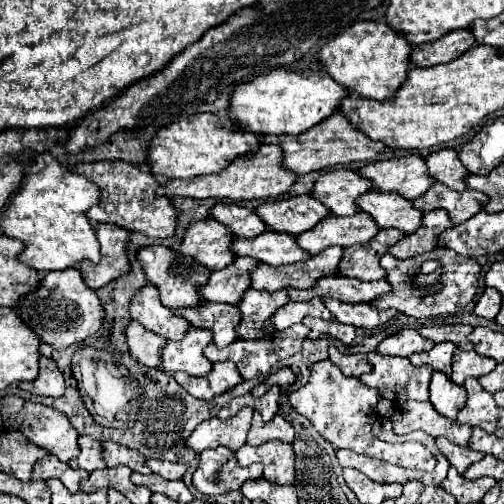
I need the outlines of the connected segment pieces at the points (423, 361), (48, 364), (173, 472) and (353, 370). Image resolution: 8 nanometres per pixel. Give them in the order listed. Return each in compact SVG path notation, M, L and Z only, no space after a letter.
M438 343L432 347L432 351L428 353L416 353L416 355L410 355L408 359L414 363L414 365L430 365L434 371L442 371L446 375L450 375L452 371L452 353L454 353L456 345L452 343Z
M40 357L40 375L32 383L22 383L20 389L32 393L32 395L44 395L44 397L60 397L66 391L64 377L56 363L48 357Z
M148 459L146 465L152 469L152 473L156 473L156 475L160 475L160 477L164 477L164 479L182 479L184 473L186 473L186 469L188 469L188 467L182 465L182 463L156 461L156 459Z
M330 347L328 349L328 357L330 361L346 375L346 377L360 377L368 371L372 371L368 359L364 353L358 353L358 355L344 355L340 353L336 347Z

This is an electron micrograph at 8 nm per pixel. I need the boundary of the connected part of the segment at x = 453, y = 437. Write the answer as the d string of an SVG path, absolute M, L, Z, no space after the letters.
M404 401L396 407L392 415L392 425L396 435L406 435L416 429L426 431L432 437L446 437L454 445L466 447L472 435L472 427L458 425L452 419L444 419L444 415L436 413L430 401Z

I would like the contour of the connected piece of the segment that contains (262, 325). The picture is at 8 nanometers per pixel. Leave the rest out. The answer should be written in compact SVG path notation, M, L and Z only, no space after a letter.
M248 289L238 305L242 311L242 339L262 339L268 331L272 331L274 325L270 319L276 309L286 303L290 303L286 289L274 293Z

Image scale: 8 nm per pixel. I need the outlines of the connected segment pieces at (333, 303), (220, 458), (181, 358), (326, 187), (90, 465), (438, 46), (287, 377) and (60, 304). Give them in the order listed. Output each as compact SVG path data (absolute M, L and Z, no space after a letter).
M322 299L322 301L340 323L354 325L354 327L364 327L364 329L376 329L382 323L386 323L392 317L398 315L396 309L380 311L380 309L376 309L372 305L366 305L366 303L358 303L358 305L350 303L348 305L348 303L340 303L336 299Z
M216 447L200 453L198 469L194 471L192 485L202 495L220 495L220 489L234 491L246 481L258 481L263 477L263 465L254 463L252 467L240 467L234 453L226 447Z
M192 327L182 341L168 341L162 349L162 369L168 373L184 371L194 377L204 377L212 371L212 363L204 357L206 345L212 341L212 331Z
M350 169L328 171L314 185L314 197L320 199L332 215L342 217L356 215L360 211L356 199L368 191L372 191L372 181Z
M80 437L78 439L80 445L80 455L70 463L76 469L84 469L88 473L96 471L96 469L106 469L106 461L102 457L102 443L92 439L92 437Z
M452 31L452 35L444 35L436 43L416 45L412 49L412 63L416 67L432 67L440 63L450 63L462 53L466 53L476 43L472 31Z
M282 367L282 369L278 369L276 373L272 373L264 383L260 383L260 385L252 391L252 395L254 395L254 397L260 397L260 395L264 395L272 385L286 387L286 385L292 385L294 381L296 381L296 375L294 375L288 367Z
M70 267L64 271L50 271L44 275L40 287L28 297L20 301L16 309L22 321L34 329L34 333L54 349L66 349L70 345L78 345L84 339L92 337L104 321L104 307L96 295L96 291L88 289L82 281L80 269Z

